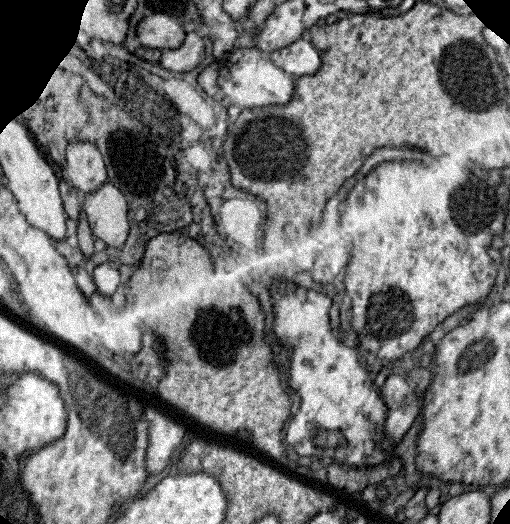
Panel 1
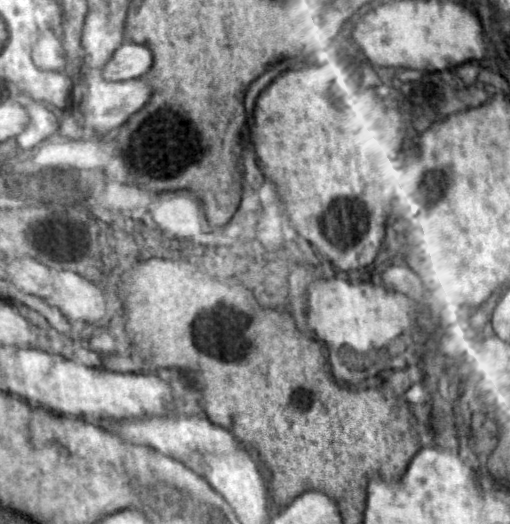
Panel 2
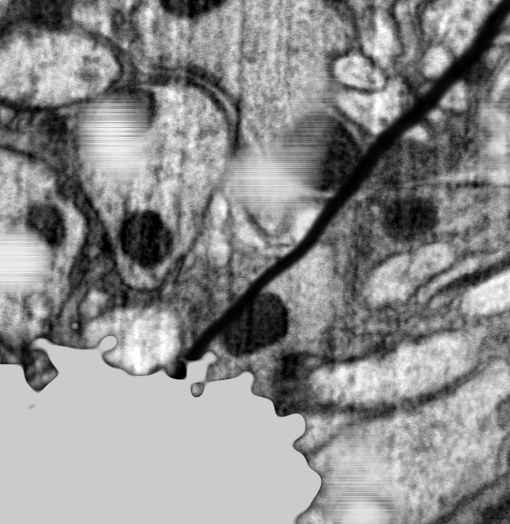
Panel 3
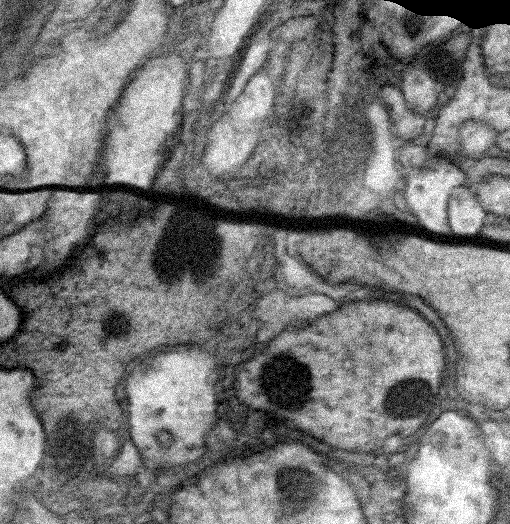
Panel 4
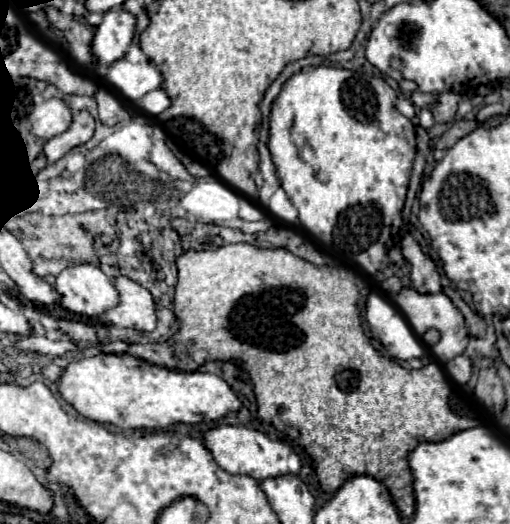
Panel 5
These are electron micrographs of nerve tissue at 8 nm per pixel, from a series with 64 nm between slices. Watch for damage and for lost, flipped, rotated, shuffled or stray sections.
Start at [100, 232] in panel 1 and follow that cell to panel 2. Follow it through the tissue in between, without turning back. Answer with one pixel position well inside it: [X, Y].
[78, 299]

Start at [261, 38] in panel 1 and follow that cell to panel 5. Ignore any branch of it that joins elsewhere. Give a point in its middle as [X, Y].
[114, 37]

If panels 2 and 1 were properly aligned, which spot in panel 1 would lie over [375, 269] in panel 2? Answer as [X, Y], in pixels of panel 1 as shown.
[387, 370]

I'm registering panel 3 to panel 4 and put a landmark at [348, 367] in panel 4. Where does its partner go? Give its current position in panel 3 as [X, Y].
[159, 174]

